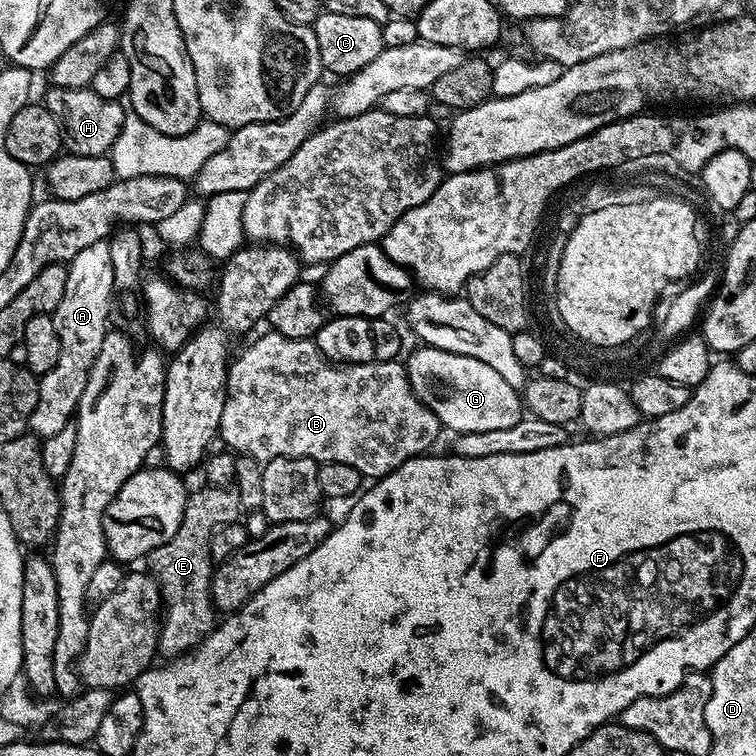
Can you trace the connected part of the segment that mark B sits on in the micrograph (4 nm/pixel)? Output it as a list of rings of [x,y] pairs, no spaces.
[[[268,330],[265,336],[260,336],[240,357],[233,359],[228,366],[228,389],[226,390],[226,402],[222,406],[222,422],[218,433],[219,439],[224,439],[223,447],[231,450],[236,456],[248,456],[251,460],[267,462],[274,458],[310,458],[317,464],[326,462],[346,462],[346,466],[354,466],[354,470],[360,472],[361,477],[379,478],[401,468],[407,460],[414,456],[423,456],[428,448],[442,433],[442,426],[438,418],[421,400],[416,397],[414,390],[408,381],[407,367],[399,359],[386,362],[374,362],[373,364],[333,364],[318,350],[315,339],[299,340],[298,338],[286,338],[282,334]]]

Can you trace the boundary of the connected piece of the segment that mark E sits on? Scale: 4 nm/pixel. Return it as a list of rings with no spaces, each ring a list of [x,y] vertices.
[[[205,486],[189,495],[182,522],[178,526],[178,534],[174,534],[170,542],[162,542],[162,546],[158,546],[151,556],[147,557],[147,567],[160,585],[162,619],[158,652],[161,657],[185,656],[215,629],[218,613],[212,606],[214,565],[210,558],[210,538],[219,525],[235,524],[241,516],[240,495],[235,487]]]

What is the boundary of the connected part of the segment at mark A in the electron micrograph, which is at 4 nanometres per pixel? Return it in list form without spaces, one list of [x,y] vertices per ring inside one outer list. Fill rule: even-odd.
[[[108,240],[94,242],[94,246],[78,250],[75,258],[67,261],[66,290],[62,290],[62,302],[58,302],[54,313],[62,350],[58,353],[58,362],[54,365],[54,370],[39,377],[38,406],[34,406],[34,414],[30,414],[28,423],[29,429],[37,437],[53,436],[58,434],[58,430],[73,423],[76,408],[82,398],[82,390],[86,390],[86,378],[110,330],[108,307],[112,302],[114,304],[116,288],[108,243]]]

